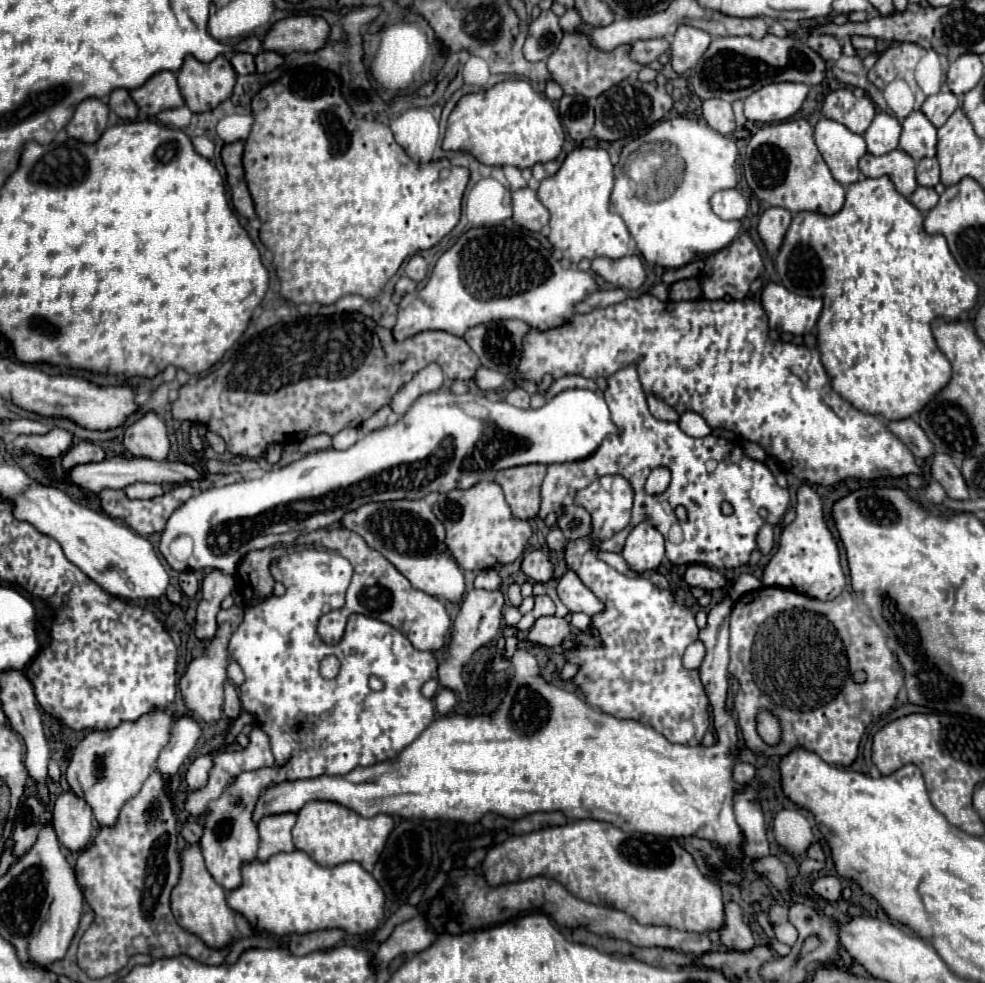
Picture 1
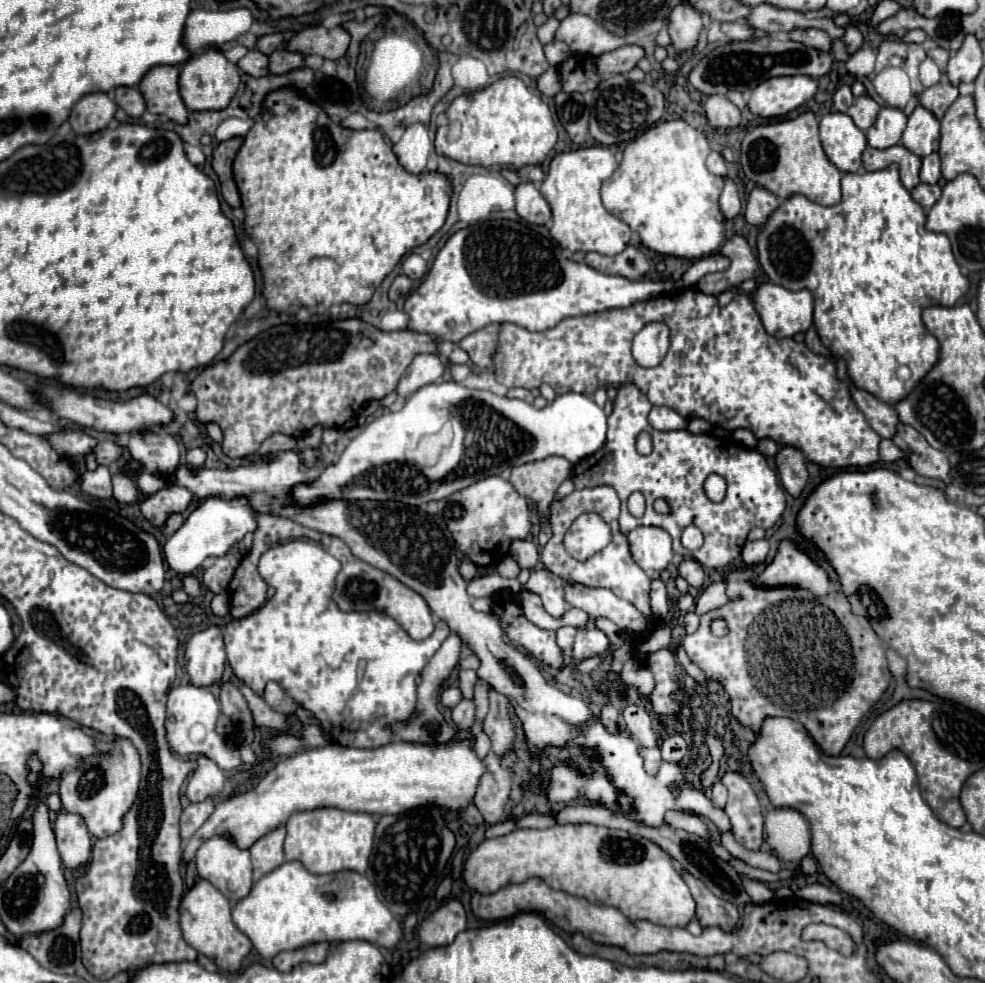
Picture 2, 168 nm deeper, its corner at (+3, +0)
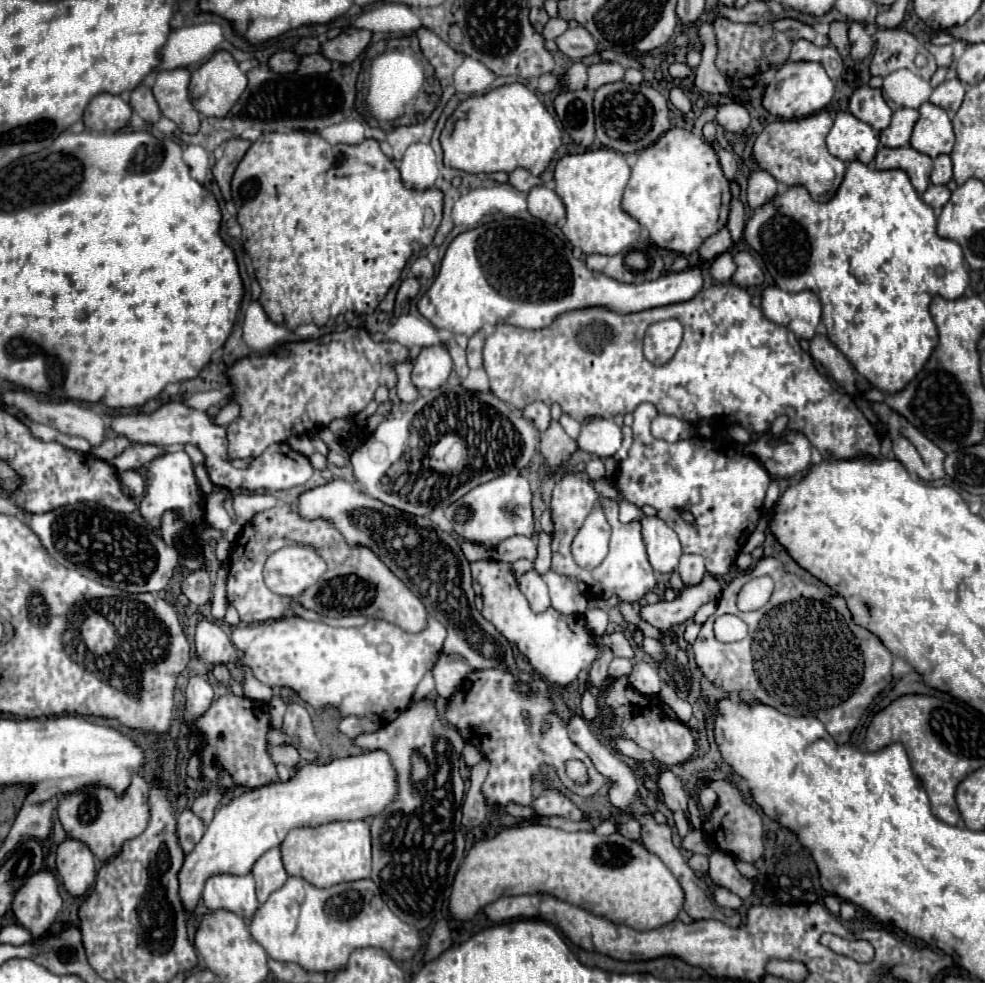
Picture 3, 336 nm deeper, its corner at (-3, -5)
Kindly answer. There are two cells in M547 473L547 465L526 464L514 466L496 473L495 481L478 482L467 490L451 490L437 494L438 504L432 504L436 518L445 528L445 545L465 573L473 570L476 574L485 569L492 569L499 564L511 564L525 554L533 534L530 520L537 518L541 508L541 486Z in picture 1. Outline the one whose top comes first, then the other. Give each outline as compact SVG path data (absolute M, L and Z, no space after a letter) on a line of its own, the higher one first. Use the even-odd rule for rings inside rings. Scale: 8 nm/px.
M526 464L496 473L495 482L502 487L514 517L530 521L541 508L541 486L547 465Z
M495 481L478 482L467 490L451 490L451 492L437 494L436 498L438 504L434 503L432 507L436 518L443 523L445 528L445 545L450 555L453 556L453 560L456 560L465 573L473 570L472 574L476 574L485 569L495 568L499 564L511 564L528 550L533 528L528 520L513 516L502 487Z

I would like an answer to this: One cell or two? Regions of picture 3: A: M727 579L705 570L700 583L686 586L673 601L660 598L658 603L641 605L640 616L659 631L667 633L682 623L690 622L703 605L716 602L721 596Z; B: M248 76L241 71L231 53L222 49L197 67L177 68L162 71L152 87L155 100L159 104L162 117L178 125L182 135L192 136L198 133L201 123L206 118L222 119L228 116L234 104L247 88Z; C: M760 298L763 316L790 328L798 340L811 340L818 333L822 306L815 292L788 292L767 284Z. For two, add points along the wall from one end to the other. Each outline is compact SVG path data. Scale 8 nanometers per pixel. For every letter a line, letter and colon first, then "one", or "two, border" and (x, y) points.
A: one
B: two, border (192, 69), (188, 84), (189, 97), (194, 108), (203, 119)
C: one

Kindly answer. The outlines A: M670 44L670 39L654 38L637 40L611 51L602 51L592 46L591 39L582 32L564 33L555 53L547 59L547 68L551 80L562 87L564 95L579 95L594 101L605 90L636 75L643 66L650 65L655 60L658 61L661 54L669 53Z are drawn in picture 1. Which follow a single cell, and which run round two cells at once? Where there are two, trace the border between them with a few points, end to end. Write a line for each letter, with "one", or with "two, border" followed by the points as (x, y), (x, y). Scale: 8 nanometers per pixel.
A: two, border (629, 45), (628, 54), (642, 66)

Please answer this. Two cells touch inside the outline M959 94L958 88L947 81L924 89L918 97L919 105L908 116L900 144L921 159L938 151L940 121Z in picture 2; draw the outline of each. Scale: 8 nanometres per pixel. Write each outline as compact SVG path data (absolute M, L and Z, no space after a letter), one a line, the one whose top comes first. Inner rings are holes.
M947 81L924 89L918 97L919 105L933 113L937 120L941 121L945 112L953 105L953 102L959 98L958 88Z
M916 106L913 113L908 116L900 144L923 159L932 152L938 151L939 142L940 121L923 106Z

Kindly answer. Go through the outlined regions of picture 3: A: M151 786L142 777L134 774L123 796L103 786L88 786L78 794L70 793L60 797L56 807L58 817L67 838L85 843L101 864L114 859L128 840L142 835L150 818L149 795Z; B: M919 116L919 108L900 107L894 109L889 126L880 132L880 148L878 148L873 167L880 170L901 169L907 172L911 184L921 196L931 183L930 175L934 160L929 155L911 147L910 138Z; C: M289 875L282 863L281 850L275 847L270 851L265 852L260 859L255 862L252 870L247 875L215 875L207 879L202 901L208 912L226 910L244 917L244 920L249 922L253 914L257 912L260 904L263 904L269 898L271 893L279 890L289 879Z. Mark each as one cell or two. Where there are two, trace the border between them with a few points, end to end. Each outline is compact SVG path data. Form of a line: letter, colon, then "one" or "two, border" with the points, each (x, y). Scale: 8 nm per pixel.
A: one
B: two, border (909, 144), (895, 147), (880, 146)
C: two, border (251, 872), (255, 895), (260, 903)

